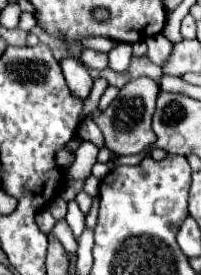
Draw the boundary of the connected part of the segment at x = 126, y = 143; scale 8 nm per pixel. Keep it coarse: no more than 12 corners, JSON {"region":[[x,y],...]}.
{"region":[[132,79],[106,111],[92,113],[114,155],[154,143],[160,89]]}

